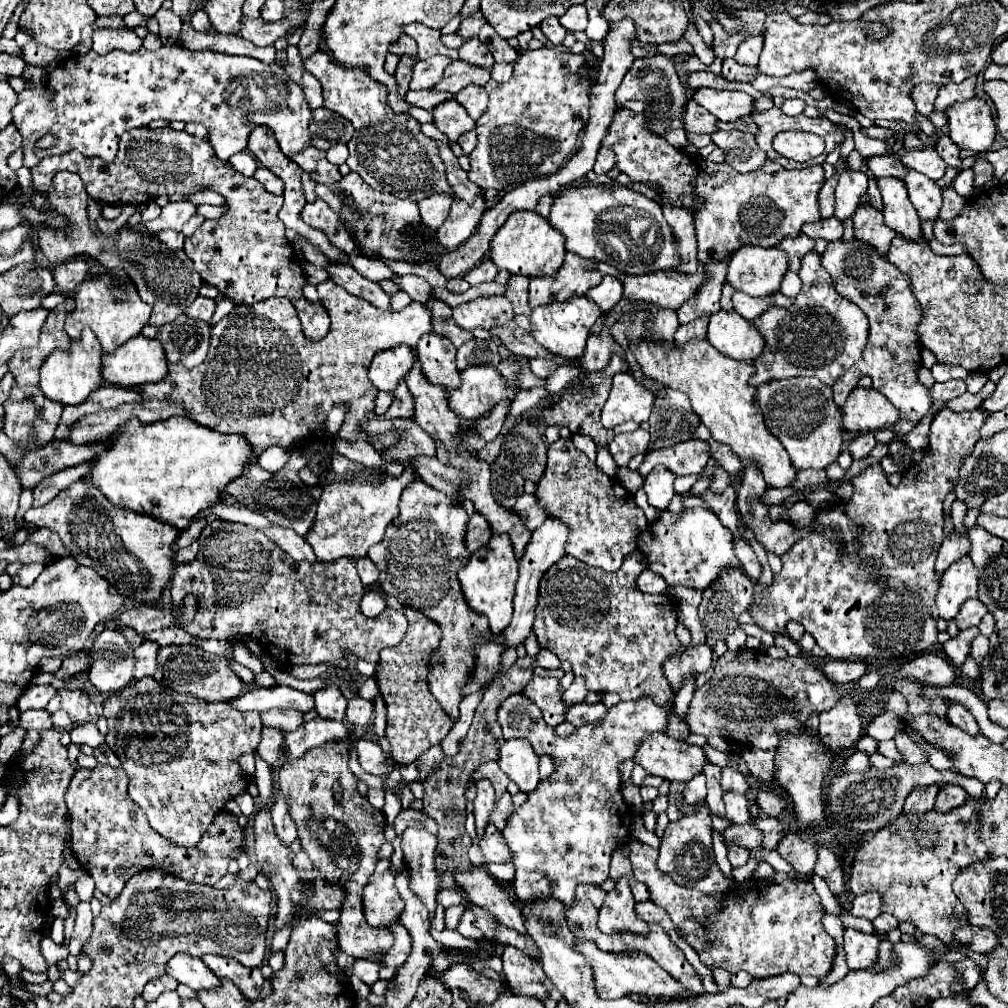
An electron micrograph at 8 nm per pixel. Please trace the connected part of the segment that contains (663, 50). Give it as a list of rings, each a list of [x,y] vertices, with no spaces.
[[[666,43],[658,46],[659,52],[667,57],[682,54],[692,54],[693,48],[689,43]]]

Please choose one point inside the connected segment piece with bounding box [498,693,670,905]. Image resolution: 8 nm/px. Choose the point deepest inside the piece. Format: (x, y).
(565, 834)

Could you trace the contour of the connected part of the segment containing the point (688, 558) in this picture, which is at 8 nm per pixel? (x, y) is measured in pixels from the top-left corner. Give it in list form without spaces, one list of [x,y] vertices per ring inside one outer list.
[[[692,509],[684,511],[684,517],[660,517],[660,521],[662,525],[650,523],[648,529],[636,537],[636,545],[640,553],[652,555],[656,563],[650,563],[648,559],[648,569],[664,577],[670,587],[682,585],[704,591],[716,579],[720,579],[722,571],[742,569],[742,563],[734,555],[734,535],[720,523],[720,519],[712,511]]]

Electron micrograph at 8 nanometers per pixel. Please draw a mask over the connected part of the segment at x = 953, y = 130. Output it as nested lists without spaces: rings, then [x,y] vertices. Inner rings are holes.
[[[982,99],[956,103],[948,111],[950,139],[960,147],[974,153],[986,153],[996,139],[996,123],[990,107]]]

